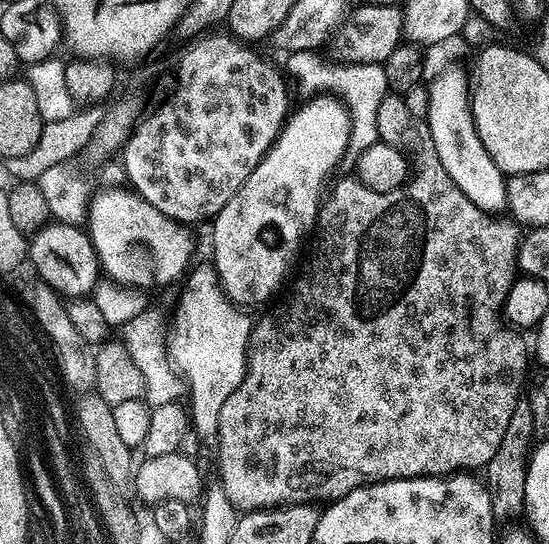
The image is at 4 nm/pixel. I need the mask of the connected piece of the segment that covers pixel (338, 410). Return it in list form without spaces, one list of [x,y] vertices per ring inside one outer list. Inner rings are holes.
[[[388,92],[387,97],[381,99],[381,107],[377,111],[377,131],[380,141],[410,155],[419,171],[416,175],[414,172],[402,189],[394,189],[392,193],[373,191],[355,175],[341,178],[335,186],[332,184],[323,204],[319,206],[319,242],[315,245],[311,266],[299,278],[294,278],[296,281],[291,294],[280,305],[272,304],[266,310],[268,313],[260,321],[254,322],[247,355],[247,372],[237,391],[233,391],[233,395],[229,395],[221,407],[217,438],[218,480],[225,495],[229,495],[229,503],[233,503],[236,510],[258,511],[281,507],[286,503],[320,503],[325,497],[344,497],[349,491],[362,485],[371,485],[374,481],[395,481],[398,477],[424,475],[442,477],[460,471],[482,470],[489,459],[493,459],[501,438],[505,436],[505,427],[509,427],[513,407],[521,399],[519,388],[527,373],[529,345],[519,338],[522,336],[518,332],[505,327],[501,320],[503,304],[512,283],[517,280],[520,226],[511,219],[501,222],[496,216],[477,208],[467,198],[465,191],[461,191],[461,187],[449,179],[449,171],[445,171],[445,167],[441,167],[441,159],[437,159],[437,147],[433,147],[433,135],[426,120],[411,114],[409,107],[405,107],[405,99],[398,92]]]

